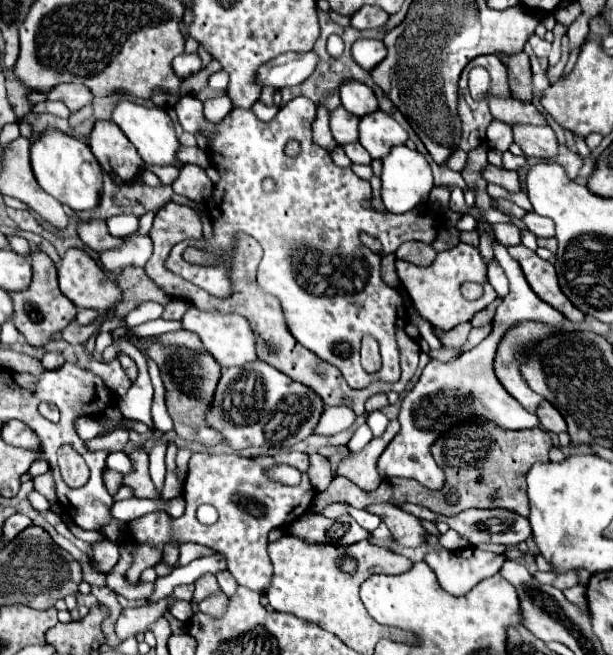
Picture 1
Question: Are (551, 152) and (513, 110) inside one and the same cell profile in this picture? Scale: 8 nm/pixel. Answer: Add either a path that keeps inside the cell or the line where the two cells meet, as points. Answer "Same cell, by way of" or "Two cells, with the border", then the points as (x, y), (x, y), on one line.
Two cells, with the border (512, 128), (515, 127), (515, 125), (547, 125)

